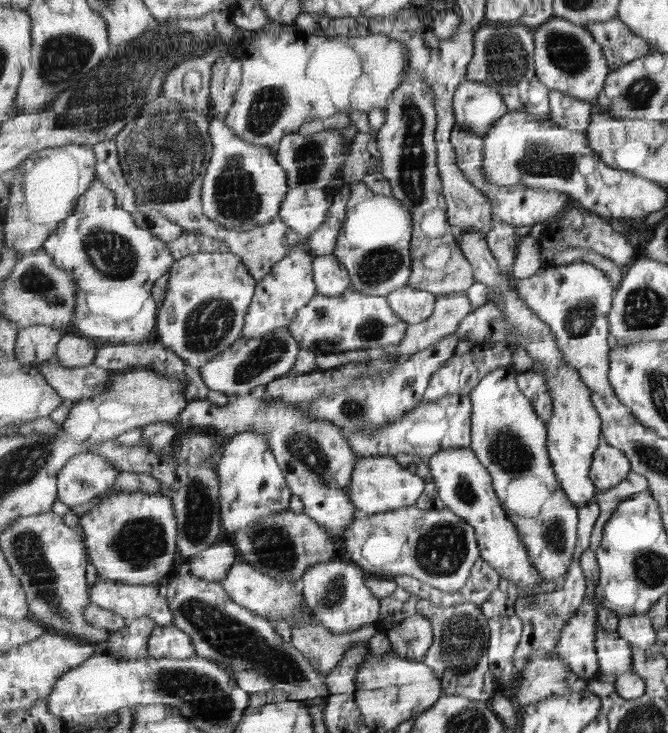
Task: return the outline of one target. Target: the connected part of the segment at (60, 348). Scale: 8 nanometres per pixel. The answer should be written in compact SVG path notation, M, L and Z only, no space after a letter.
M73 334L64 335L57 346L57 363L67 367L86 367L93 365L100 344L94 339Z

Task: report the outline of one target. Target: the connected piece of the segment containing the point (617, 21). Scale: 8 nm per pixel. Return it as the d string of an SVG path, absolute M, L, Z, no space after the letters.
M619 16L607 22L591 22L586 27L603 46L611 72L651 52L649 42L637 36Z

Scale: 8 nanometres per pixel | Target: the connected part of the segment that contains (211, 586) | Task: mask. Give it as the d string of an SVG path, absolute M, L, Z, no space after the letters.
M191 572L172 573L162 585L170 608L174 611L174 625L191 635L198 657L215 660L217 663L225 662L237 674L245 670L255 670L267 675L275 683L275 689L286 693L293 701L312 703L314 698L329 697L331 692L326 686L326 678L329 675L317 673L301 651L296 651L291 642L284 643L281 636L275 632L274 623L233 601L222 583L209 582L208 579L199 578Z

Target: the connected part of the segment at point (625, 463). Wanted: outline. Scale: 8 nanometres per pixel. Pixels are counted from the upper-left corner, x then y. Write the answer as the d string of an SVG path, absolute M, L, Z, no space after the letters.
M603 438L599 449L595 451L590 474L595 486L601 491L609 490L621 484L631 469L631 459L622 450L610 446Z

